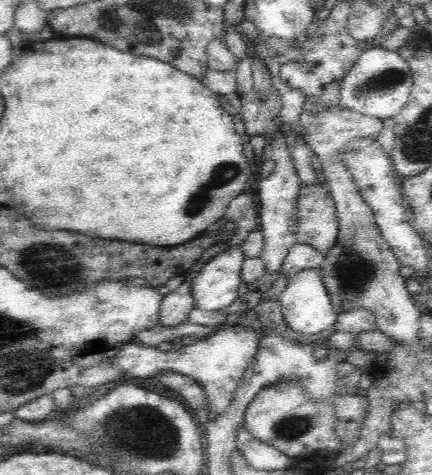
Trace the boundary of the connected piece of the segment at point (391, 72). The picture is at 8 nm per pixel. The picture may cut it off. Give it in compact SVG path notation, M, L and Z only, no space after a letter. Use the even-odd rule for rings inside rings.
M374 47L365 50L354 66L339 80L340 109L349 109L366 117L392 118L406 106L413 86L412 69L399 51Z

